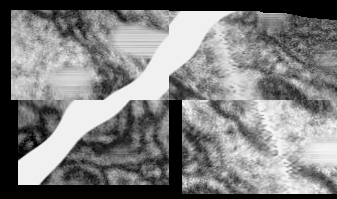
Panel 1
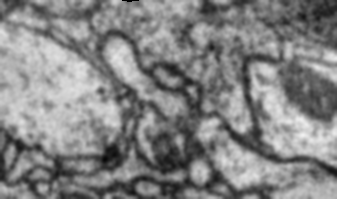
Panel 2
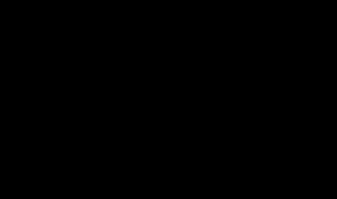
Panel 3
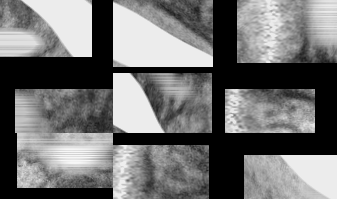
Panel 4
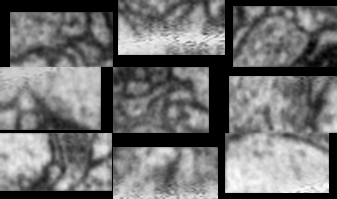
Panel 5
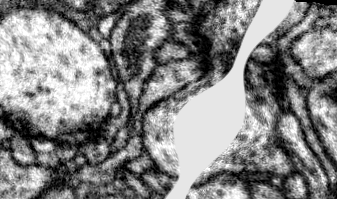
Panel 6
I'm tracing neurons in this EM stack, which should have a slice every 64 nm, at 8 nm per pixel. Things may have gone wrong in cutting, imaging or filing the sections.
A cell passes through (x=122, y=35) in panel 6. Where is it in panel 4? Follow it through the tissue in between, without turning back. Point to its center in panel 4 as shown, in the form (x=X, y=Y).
(x=155, y=87)

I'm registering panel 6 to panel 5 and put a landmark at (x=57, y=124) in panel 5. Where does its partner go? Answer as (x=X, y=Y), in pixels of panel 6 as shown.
(x=18, y=130)

